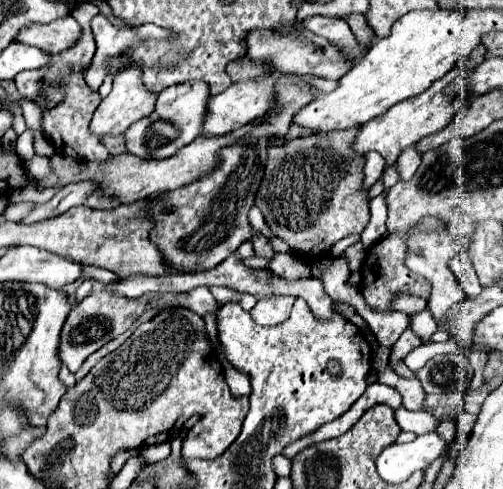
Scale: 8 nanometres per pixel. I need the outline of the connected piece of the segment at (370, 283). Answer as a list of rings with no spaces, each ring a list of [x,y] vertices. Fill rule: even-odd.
[[[390,234],[384,236],[382,240],[378,240],[372,248],[368,248],[366,258],[362,262],[362,296],[366,300],[366,304],[372,310],[378,312],[392,312],[392,302],[396,298],[396,294],[400,292],[412,292],[414,296],[422,296],[422,298],[430,298],[430,282],[420,278],[420,274],[412,274],[412,270],[408,270],[408,266],[404,264],[404,256],[406,256],[406,248],[408,248],[408,238],[404,238],[404,234]]]

